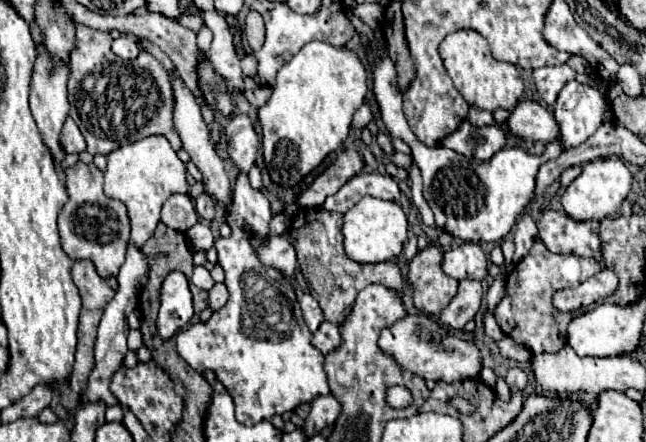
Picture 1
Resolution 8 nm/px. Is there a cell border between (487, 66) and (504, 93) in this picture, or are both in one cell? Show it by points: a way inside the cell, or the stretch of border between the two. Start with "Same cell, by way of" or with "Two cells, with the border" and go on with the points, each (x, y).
Same cell, by way of (495, 80)

